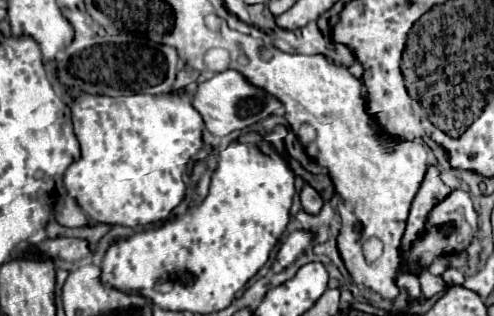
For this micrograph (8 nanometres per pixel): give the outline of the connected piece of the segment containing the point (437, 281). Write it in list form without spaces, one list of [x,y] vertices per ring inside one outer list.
[[[423,270],[420,274],[418,278],[421,285],[421,293],[425,299],[428,300],[433,295],[445,290],[446,284],[441,276],[434,276],[428,270]]]

